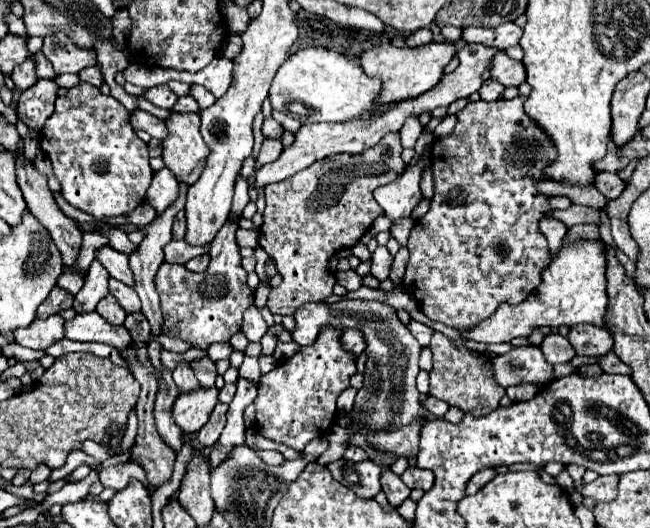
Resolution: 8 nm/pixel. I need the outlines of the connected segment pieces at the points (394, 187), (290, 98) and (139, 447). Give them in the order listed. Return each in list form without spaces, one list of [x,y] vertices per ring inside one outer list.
[[[424,151],[424,159],[416,167],[406,169],[394,183],[382,185],[374,191],[374,199],[378,201],[378,205],[384,209],[384,215],[392,223],[408,219],[412,215],[414,207],[420,203],[420,199],[422,199],[420,175],[422,175],[424,165],[428,165],[426,151]]]
[[[306,47],[290,55],[278,69],[272,87],[270,103],[276,111],[294,115],[300,123],[316,121],[348,121],[354,117],[374,115],[384,111],[384,107],[374,105],[374,97],[380,91],[380,79],[368,77],[362,67],[338,51],[322,47]]]
[[[124,349],[122,355],[130,361],[130,371],[132,375],[136,377],[136,381],[142,385],[142,393],[140,393],[140,399],[138,399],[138,405],[136,405],[136,415],[138,415],[138,435],[136,435],[136,443],[132,447],[132,459],[138,459],[138,463],[144,467],[146,471],[146,477],[148,477],[148,483],[156,489],[160,485],[164,485],[166,481],[170,481],[172,477],[172,471],[174,471],[174,459],[176,459],[176,453],[160,439],[156,427],[154,427],[154,415],[152,415],[152,409],[154,409],[154,399],[156,399],[156,391],[158,391],[158,381],[136,361],[136,351],[134,349]]]

